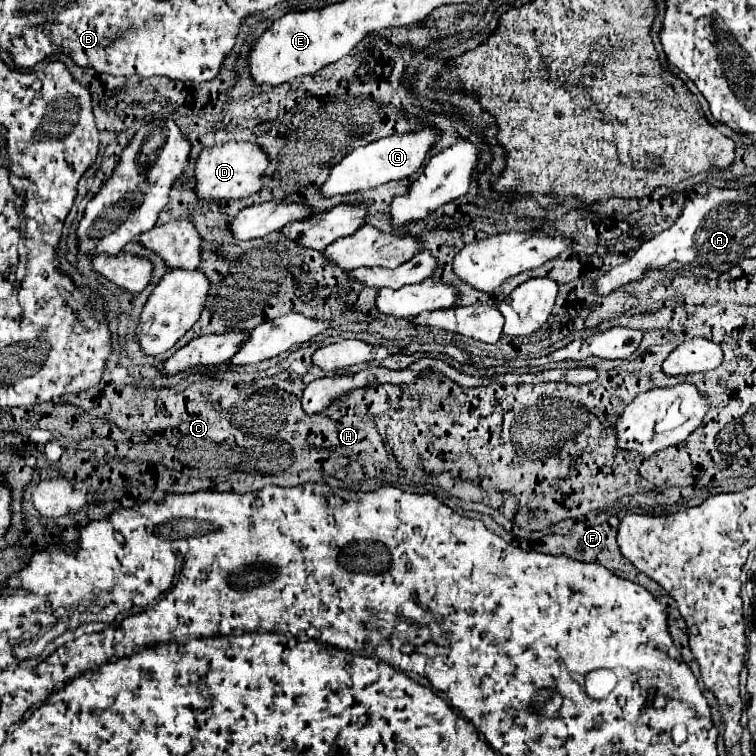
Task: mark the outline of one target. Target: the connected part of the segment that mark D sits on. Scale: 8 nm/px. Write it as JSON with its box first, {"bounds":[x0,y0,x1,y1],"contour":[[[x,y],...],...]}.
{"bounds":[197,142,269,200],"contour":[[[229,142],[213,148],[205,148],[197,158],[197,194],[205,200],[239,200],[247,198],[263,188],[263,178],[269,168],[267,152],[255,142]]]}

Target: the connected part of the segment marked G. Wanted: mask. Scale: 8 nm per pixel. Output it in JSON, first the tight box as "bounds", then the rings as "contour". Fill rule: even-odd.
{"bounds":[323,124,441,196],"contour":[[[417,124],[415,130],[409,130],[405,134],[393,134],[387,138],[379,138],[367,146],[351,150],[339,164],[331,168],[329,180],[323,184],[323,194],[325,196],[335,196],[335,194],[349,194],[349,192],[361,192],[369,190],[373,186],[385,184],[389,180],[401,180],[409,178],[423,166],[429,150],[437,144],[441,138],[441,130],[429,124]]]}

